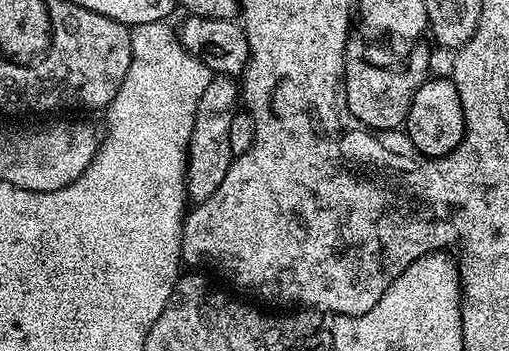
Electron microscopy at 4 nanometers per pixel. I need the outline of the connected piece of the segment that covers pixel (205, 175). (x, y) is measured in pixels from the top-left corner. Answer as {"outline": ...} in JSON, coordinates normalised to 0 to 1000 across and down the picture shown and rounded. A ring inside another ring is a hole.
{"outline":[[[420,219],[405,242],[397,276],[389,276],[389,311],[381,322],[381,368],[369,405],[369,481],[365,556],[379,581],[405,573],[436,527],[448,473],[460,450],[452,425],[452,353],[468,313],[468,236],[456,219]]]}

